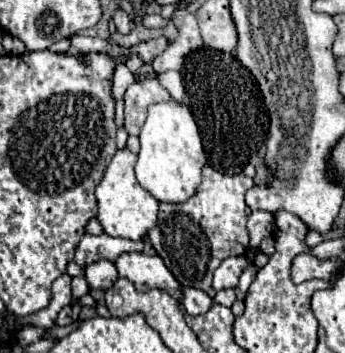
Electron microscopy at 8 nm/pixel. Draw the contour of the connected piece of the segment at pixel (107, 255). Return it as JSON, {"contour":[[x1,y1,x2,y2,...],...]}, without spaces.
{"contour":[[86,234,76,248,74,262,80,268,86,268,88,264,98,262,98,260,114,262,120,254,134,252,134,250,142,250,146,254,156,254,154,248,150,244,144,244,144,242,134,242,134,240,126,240,126,238,112,238,108,234,102,234,102,236]]}

